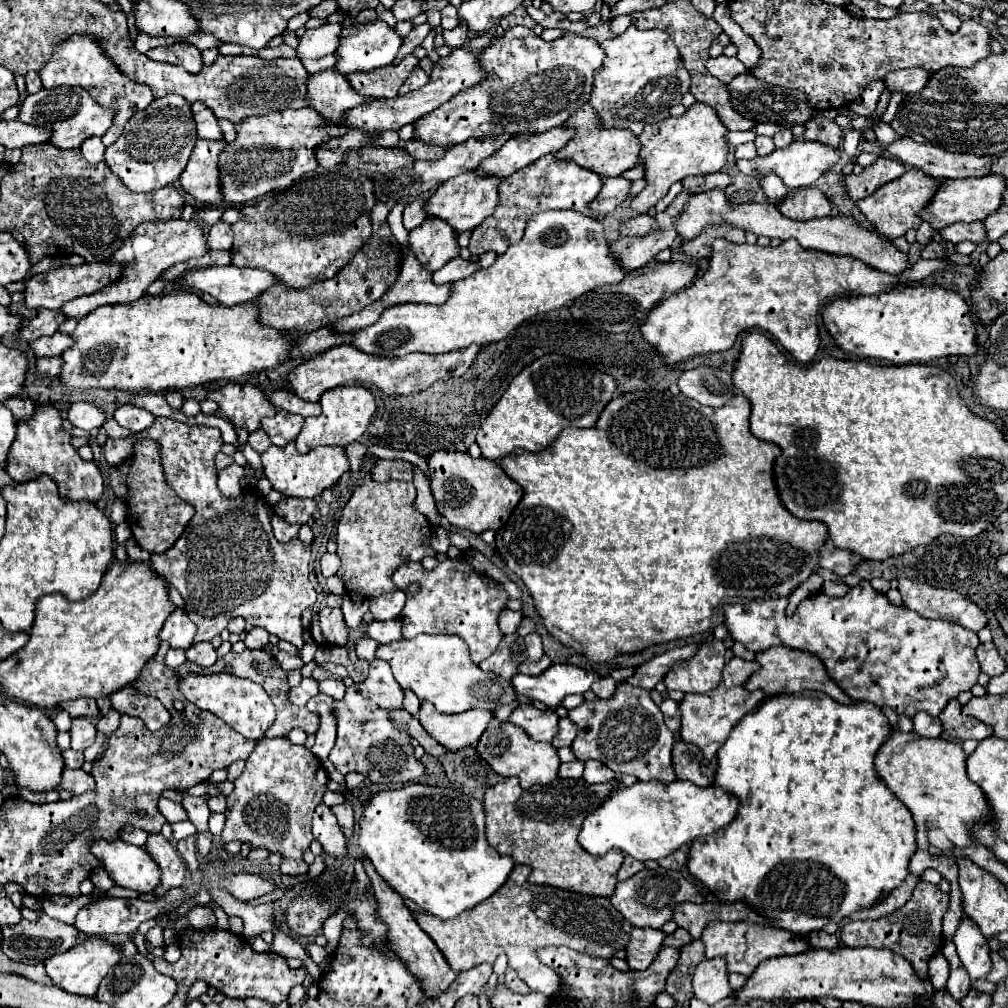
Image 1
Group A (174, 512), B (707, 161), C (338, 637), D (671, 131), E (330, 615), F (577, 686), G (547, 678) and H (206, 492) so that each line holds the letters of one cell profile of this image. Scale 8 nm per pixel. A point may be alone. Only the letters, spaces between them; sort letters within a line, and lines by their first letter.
A
B D
C E
F G
H

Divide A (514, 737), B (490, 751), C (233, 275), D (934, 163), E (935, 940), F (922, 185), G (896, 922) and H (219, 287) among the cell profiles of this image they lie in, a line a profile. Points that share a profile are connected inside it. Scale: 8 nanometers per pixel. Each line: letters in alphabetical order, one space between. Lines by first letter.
A B
C H
D
E G
F

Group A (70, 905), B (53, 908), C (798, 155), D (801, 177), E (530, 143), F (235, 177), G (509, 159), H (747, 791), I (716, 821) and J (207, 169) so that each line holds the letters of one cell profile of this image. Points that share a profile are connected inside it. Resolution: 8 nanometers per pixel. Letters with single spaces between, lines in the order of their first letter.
A B
C D
E G
F
H
I
J

